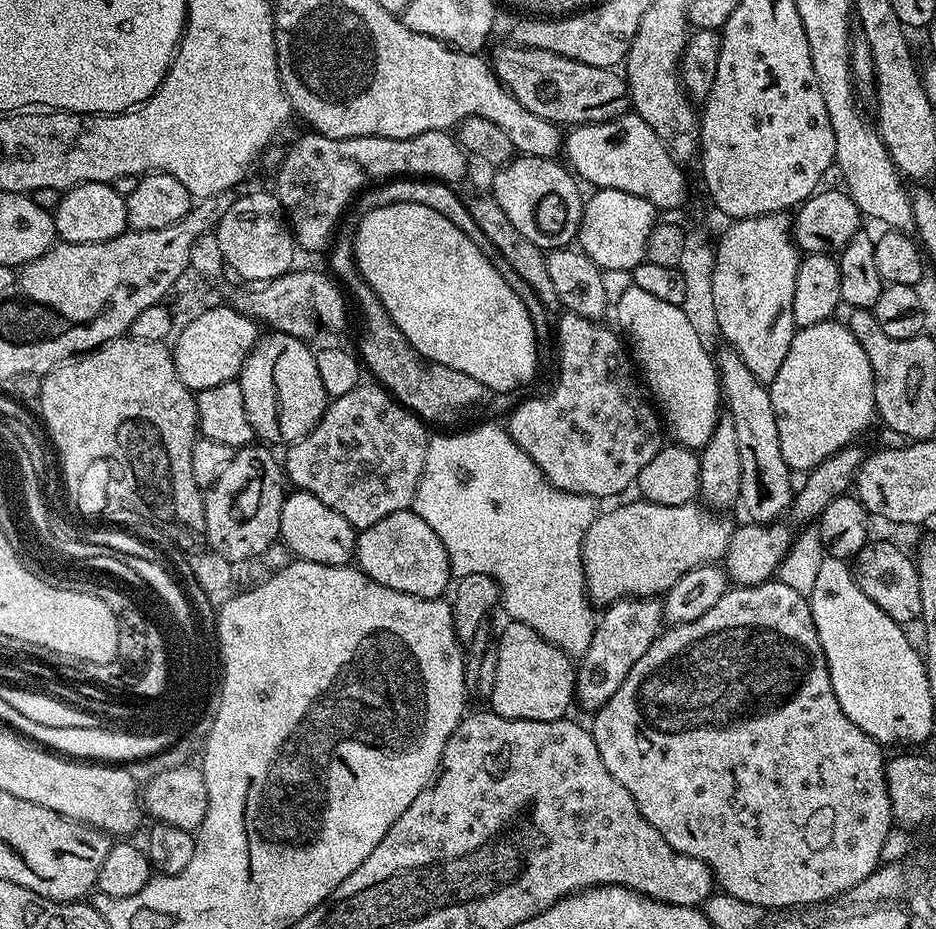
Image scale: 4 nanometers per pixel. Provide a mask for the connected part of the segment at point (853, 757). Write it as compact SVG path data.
M778 578L767 580L765 584L732 586L729 587L722 598L718 598L718 602L714 602L714 606L710 606L710 610L706 610L706 614L694 618L694 622L678 624L669 627L667 630L659 633L649 649L642 654L642 658L638 662L634 662L633 668L626 674L625 681L618 687L618 690L615 690L609 701L597 709L591 717L593 720L592 724L590 723L590 731L594 742L598 746L598 754L602 754L602 762L606 762L606 770L610 770L610 774L614 774L614 778L628 791L630 798L634 798L634 802L638 806L640 813L646 818L646 822L650 822L650 826L654 826L654 830L658 830L662 834L662 838L666 838L666 842L670 842L673 850L687 856L693 856L699 860L705 860L709 868L712 869L715 883L734 898L742 898L742 902L757 904L765 910L771 910L771 908L792 910L795 904L820 904L823 900L828 900L831 896L838 895L839 892L844 892L844 894L851 893L852 889L858 886L858 882L865 880L874 869L880 867L882 863L880 859L882 846L886 846L886 838L894 830L894 817L890 806L888 783L884 777L886 755L884 756L883 750L885 749L877 743L877 740L868 736L856 726L843 712L842 706L839 705L838 698L835 696L834 686L831 685L830 670L827 666L827 658L824 657L822 642L819 640L819 632L815 628L809 597L803 592L794 590L794 586L786 586Z

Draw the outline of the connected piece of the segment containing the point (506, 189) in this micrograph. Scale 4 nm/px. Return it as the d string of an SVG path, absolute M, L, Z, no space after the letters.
M517 155L495 169L496 177L490 188L490 194L514 230L526 234L530 242L545 250L569 247L577 239L584 213L585 197L580 196L577 177L563 163L556 163L560 162L543 156Z

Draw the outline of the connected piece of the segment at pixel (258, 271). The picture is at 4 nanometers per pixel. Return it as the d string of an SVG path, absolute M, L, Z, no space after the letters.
M271 191L237 195L232 207L222 216L223 239L226 241L226 264L248 282L267 282L285 276L293 267L298 245L292 235L288 217L280 199Z

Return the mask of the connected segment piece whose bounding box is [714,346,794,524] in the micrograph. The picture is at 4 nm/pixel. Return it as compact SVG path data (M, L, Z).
M721 346L720 349L715 349L714 363L727 415L732 417L734 430L738 434L738 458L742 458L739 507L744 507L744 512L748 515L745 517L753 524L770 524L779 521L783 517L780 515L783 512L787 513L792 506L794 499L793 473L790 471L788 463L782 458L782 446L778 446L778 422L774 418L774 406L770 402L768 388L765 381L759 380L750 370L750 366L746 366L746 362L742 362L742 358L732 348Z

